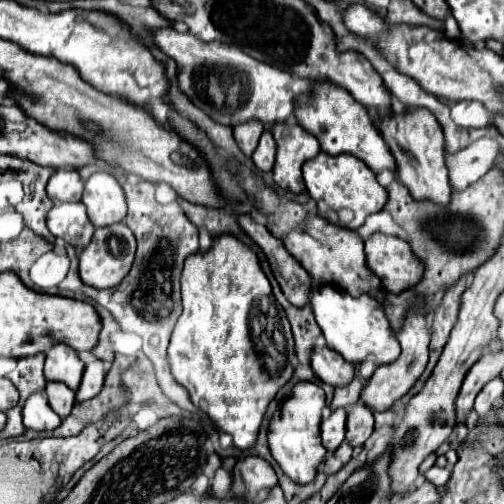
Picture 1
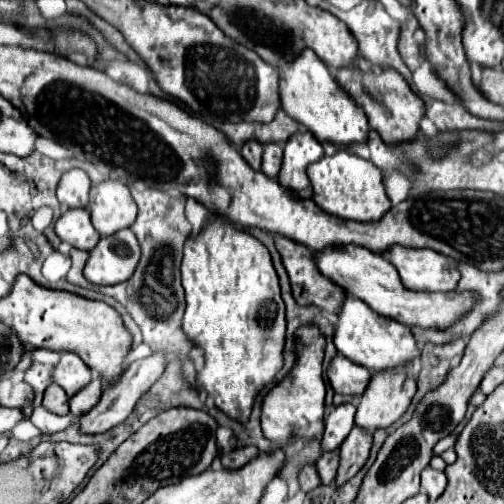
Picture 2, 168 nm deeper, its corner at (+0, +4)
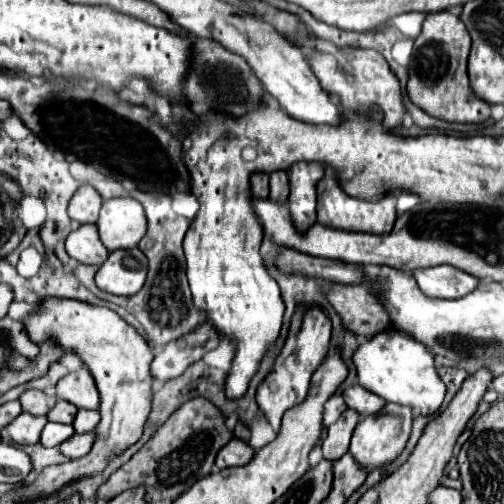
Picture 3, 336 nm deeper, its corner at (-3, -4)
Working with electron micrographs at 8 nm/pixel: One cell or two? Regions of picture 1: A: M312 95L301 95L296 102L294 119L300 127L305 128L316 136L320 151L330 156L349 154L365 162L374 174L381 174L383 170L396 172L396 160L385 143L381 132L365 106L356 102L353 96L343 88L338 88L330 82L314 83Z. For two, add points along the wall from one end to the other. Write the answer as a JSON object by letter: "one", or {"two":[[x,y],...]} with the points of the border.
{"A":"one"}

